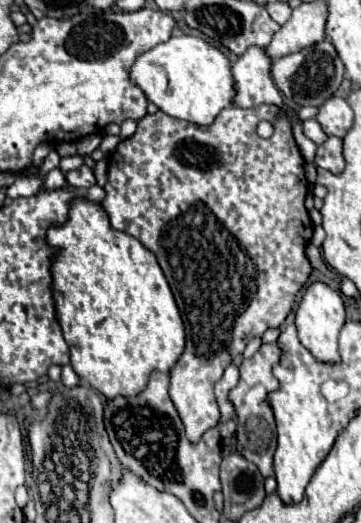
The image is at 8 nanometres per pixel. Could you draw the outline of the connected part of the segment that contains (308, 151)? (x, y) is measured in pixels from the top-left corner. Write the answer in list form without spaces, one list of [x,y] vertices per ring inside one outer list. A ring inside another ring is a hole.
[[[296,122],[296,124],[294,124],[294,138],[296,138],[296,144],[298,144],[302,156],[304,156],[308,162],[312,162],[312,160],[314,160],[314,154],[316,154],[316,144],[310,142],[310,140],[302,134],[300,124],[302,124],[302,122]]]

